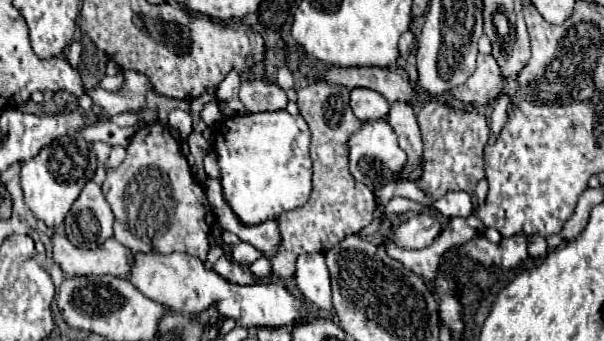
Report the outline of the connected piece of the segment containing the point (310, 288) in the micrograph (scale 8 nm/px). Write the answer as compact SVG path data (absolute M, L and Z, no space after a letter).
M301 254L295 272L297 290L317 308L331 312L331 284L323 254Z

